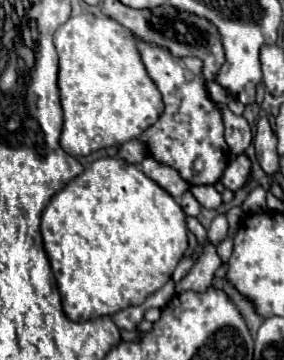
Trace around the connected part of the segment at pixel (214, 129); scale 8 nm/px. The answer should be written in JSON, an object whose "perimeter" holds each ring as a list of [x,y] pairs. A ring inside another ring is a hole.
{"perimeter":[[[136,41],[150,79],[162,93],[164,111],[158,121],[138,139],[150,149],[150,155],[174,167],[190,185],[214,185],[228,165],[228,145],[224,141],[224,125],[220,109],[206,99],[202,61],[196,57],[172,57],[166,49]]]}

